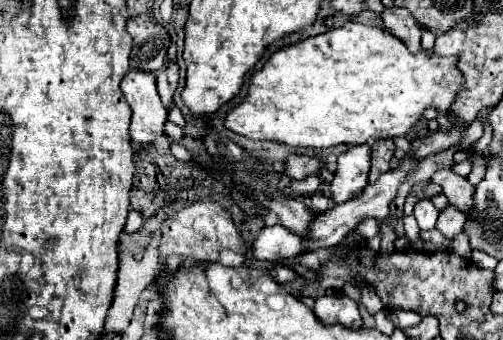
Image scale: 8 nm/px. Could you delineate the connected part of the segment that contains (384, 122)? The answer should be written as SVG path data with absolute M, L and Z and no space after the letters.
M347 22L341 28L305 38L297 44L289 44L273 52L263 68L251 76L247 98L231 112L227 112L225 128L251 140L269 140L287 146L349 146L381 138L405 136L421 118L423 110L427 106L435 106L439 129L446 130L449 121L445 119L445 112L449 112L449 106L453 104L455 94L457 90L461 90L463 84L463 78L455 64L457 58L441 58L435 54L429 58L423 50L413 56L409 54L405 44L387 30Z

